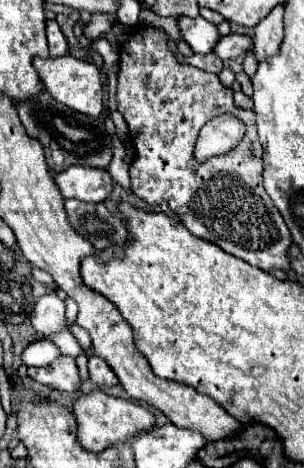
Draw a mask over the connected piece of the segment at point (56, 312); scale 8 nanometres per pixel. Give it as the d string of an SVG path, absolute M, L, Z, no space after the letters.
M47 293L39 297L37 303L33 305L29 321L33 329L41 335L51 335L55 331L61 331L67 327L65 303L55 293Z

